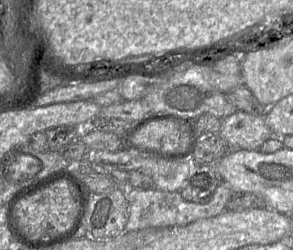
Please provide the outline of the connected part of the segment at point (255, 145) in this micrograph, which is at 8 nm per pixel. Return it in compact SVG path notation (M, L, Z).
M236 111L222 120L218 135L229 147L248 151L259 150L261 145L272 136L264 116Z

